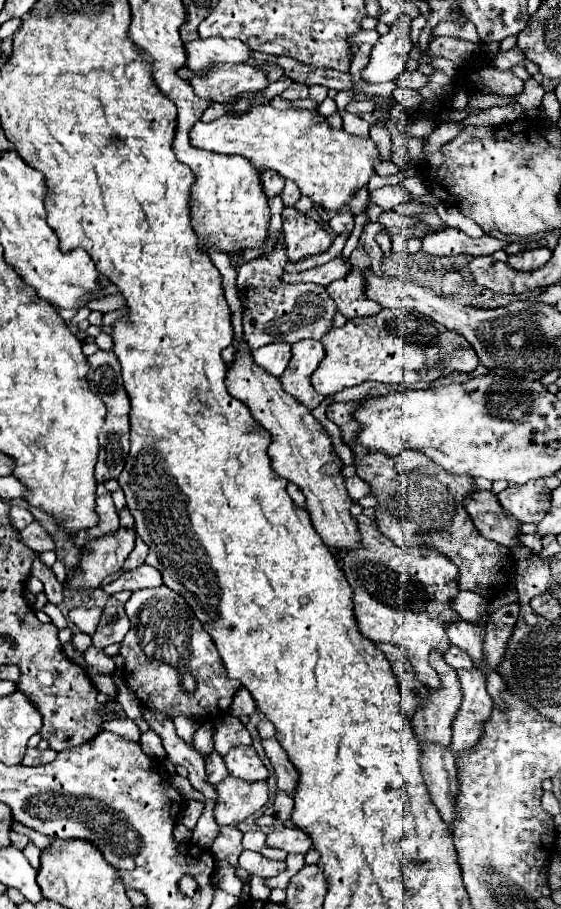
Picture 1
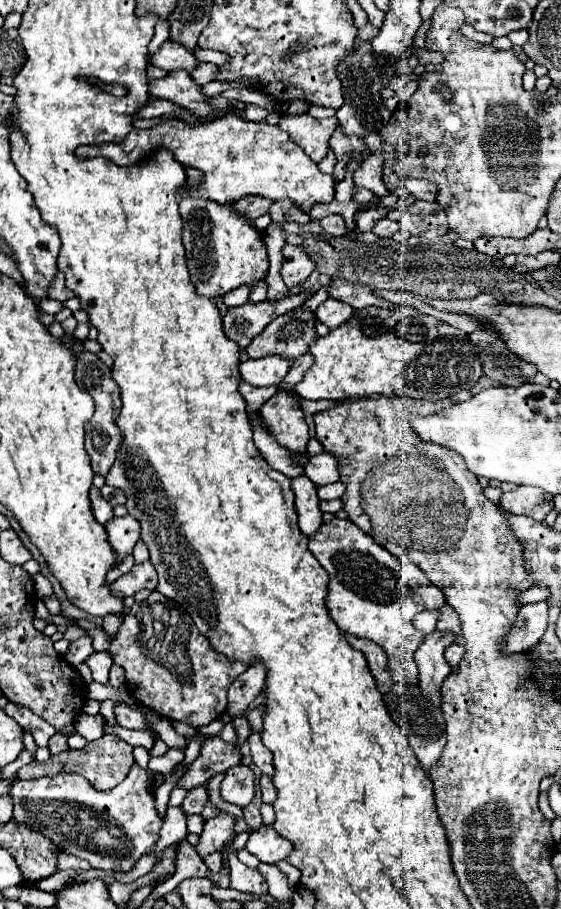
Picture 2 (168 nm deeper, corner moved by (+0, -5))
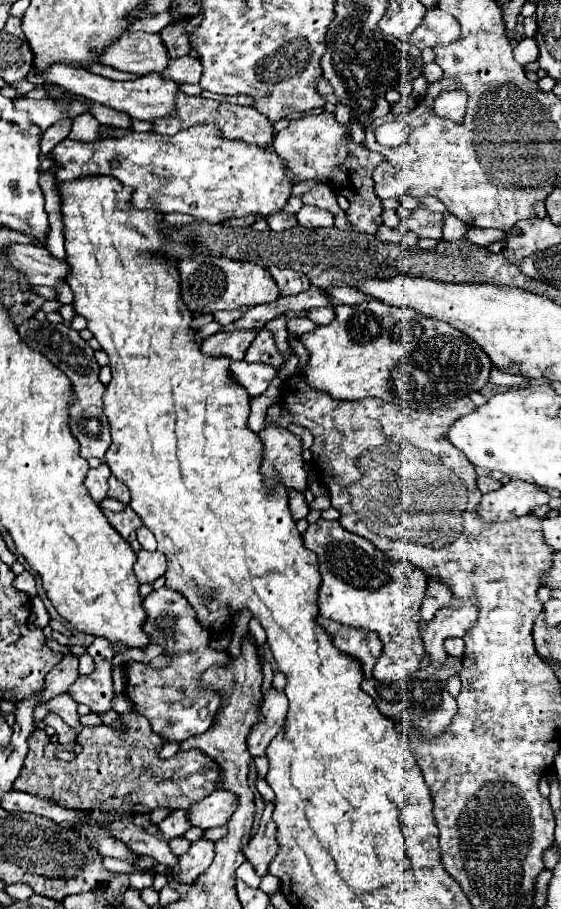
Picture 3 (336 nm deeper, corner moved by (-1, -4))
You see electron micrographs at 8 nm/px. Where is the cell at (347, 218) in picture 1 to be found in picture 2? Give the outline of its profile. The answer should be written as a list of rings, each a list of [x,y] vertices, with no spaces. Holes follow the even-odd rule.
[[[340,214],[326,216],[326,218],[322,218],[322,220],[320,220],[320,224],[322,224],[324,232],[328,232],[328,234],[332,234],[332,236],[344,236],[344,234],[348,232],[346,222],[344,222],[344,218],[342,218]]]

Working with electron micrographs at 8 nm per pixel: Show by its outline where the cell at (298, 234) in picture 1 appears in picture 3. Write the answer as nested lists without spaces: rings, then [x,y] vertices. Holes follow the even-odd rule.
[[[273,267],[273,269],[269,269],[269,273],[275,279],[281,295],[297,295],[297,293],[311,287],[309,279],[305,275],[301,275],[301,273],[297,273],[297,271],[293,271],[293,269]]]

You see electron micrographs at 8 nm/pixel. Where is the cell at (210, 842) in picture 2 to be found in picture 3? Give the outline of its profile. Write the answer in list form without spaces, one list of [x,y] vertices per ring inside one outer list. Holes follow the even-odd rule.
[[[197,839],[191,843],[189,851],[179,857],[177,865],[171,869],[173,879],[183,885],[191,885],[213,861],[213,843]]]

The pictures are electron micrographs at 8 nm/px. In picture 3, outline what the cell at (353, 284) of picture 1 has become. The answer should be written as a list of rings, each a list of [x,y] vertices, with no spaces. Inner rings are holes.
[[[317,307],[317,309],[309,309],[307,317],[309,317],[315,325],[327,325],[329,321],[333,321],[335,313],[333,313],[333,307]]]

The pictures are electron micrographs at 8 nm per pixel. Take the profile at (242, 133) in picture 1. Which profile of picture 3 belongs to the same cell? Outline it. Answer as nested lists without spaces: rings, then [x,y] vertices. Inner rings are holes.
[[[211,125],[189,127],[179,131],[177,135],[157,135],[157,133],[127,133],[119,139],[101,139],[95,143],[81,143],[65,139],[61,141],[49,157],[57,165],[55,179],[59,183],[71,181],[77,177],[89,175],[109,175],[135,189],[135,197],[131,197],[133,209],[157,209],[159,213],[185,213],[197,221],[207,223],[223,223],[233,217],[245,215],[261,215],[269,217],[283,209],[291,195],[291,183],[285,177],[285,163],[271,149],[257,149],[257,145],[245,145],[243,141],[225,141],[217,129]]]

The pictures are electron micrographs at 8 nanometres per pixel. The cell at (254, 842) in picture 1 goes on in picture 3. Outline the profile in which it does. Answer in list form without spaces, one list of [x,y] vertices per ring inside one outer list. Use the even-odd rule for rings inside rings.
[[[247,861],[237,869],[237,879],[241,879],[241,881],[245,881],[249,887],[259,887],[259,877],[255,877],[255,873],[253,873],[253,869],[249,869],[249,865],[247,865]]]

